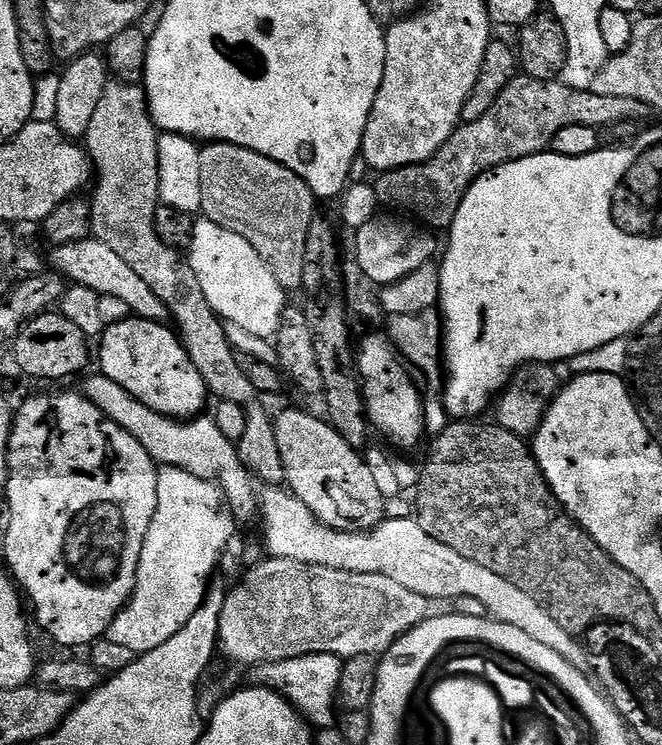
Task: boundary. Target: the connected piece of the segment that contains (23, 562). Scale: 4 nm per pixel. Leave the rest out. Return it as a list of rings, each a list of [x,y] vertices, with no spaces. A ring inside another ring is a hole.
[[[56,392],[53,396],[32,396],[21,408],[17,407],[12,421],[12,433],[8,438],[8,529],[4,532],[4,560],[13,581],[22,589],[23,595],[30,601],[30,608],[36,611],[36,620],[44,632],[49,632],[64,648],[91,646],[107,633],[114,618],[123,610],[132,596],[132,584],[116,580],[119,572],[125,572],[128,578],[135,577],[136,564],[140,560],[140,551],[146,538],[146,530],[154,518],[158,506],[158,465],[142,442],[134,438],[122,426],[108,420],[88,397],[76,392]]]

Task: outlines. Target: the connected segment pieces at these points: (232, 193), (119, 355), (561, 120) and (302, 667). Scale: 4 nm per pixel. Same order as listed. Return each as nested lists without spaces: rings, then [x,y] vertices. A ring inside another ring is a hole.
[[[208,142],[201,147],[203,219],[242,234],[285,290],[300,288],[306,238],[314,219],[310,186],[294,170],[242,146]]]
[[[129,318],[117,324],[107,325],[98,343],[100,343],[99,371],[114,382],[118,382],[118,386],[122,386],[122,390],[129,392],[134,398],[138,398],[138,402],[150,406],[150,410],[173,418],[195,418],[205,411],[204,403],[210,400],[209,390],[204,384],[202,374],[198,374],[194,362],[190,362],[190,354],[181,344],[179,335],[167,323]]]
[[[523,74],[513,76],[502,91],[495,93],[494,99],[473,124],[461,123],[426,163],[379,173],[374,187],[380,205],[385,209],[413,212],[415,219],[429,229],[447,230],[452,227],[460,199],[479,176],[511,160],[545,151],[558,130],[566,130],[566,126],[590,126],[599,130],[623,120],[640,122],[646,115],[644,104],[634,98],[602,98],[591,90],[571,88],[559,79],[539,80]]]
[[[310,654],[283,660],[277,664],[259,665],[259,683],[284,696],[313,729],[331,728],[336,724],[336,691],[344,665],[334,654]]]

